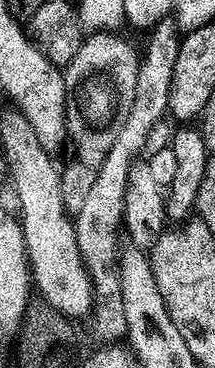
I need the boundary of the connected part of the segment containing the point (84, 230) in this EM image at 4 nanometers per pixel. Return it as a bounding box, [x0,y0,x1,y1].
[73,17,181,341]

